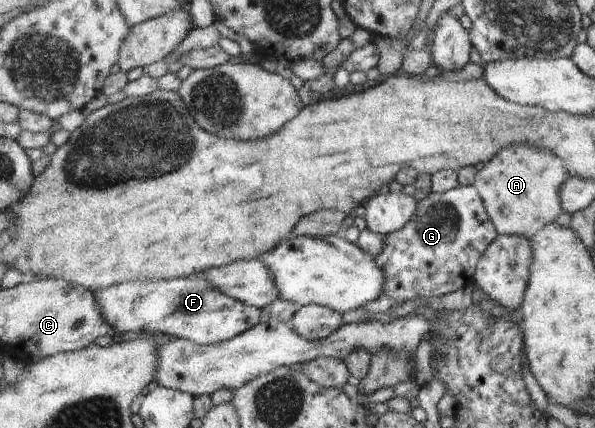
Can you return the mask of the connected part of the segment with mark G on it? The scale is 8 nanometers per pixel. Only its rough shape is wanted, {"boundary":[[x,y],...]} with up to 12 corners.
{"boundary":[[473,186],[418,202],[376,257],[397,303],[473,286],[498,236]]}

